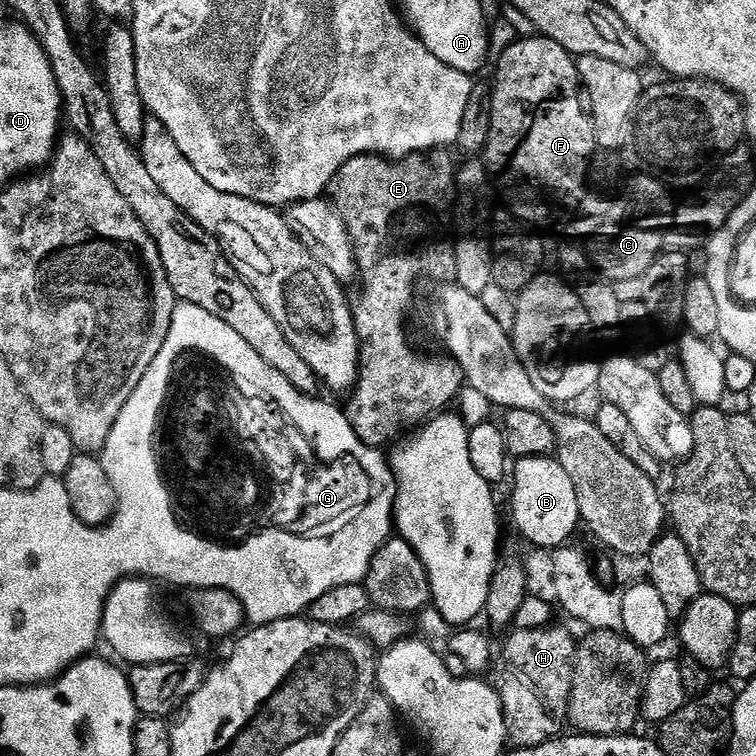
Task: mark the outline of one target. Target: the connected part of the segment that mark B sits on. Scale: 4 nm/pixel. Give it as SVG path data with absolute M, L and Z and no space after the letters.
M535 456L525 460L516 460L510 472L512 484L512 520L516 528L536 548L555 550L565 547L568 540L581 527L578 510L578 494L570 474L552 456Z

